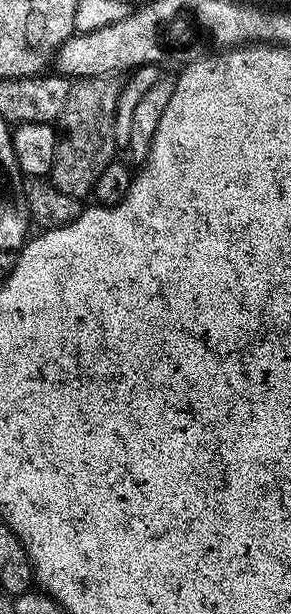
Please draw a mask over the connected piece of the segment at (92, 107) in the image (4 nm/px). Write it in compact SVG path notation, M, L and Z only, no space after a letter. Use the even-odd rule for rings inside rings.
M111 76L74 79L69 88L69 96L65 100L65 108L57 120L57 126L61 133L55 144L55 159L49 180L57 188L61 188L61 192L69 192L69 196L80 200L86 199L86 194L88 197L94 191L97 176L101 176L101 172L105 172L107 165L116 157L115 113L117 112L117 100L121 86L118 81L115 83L115 80Z

